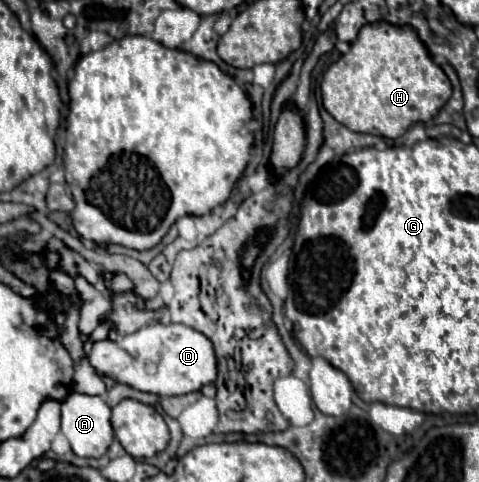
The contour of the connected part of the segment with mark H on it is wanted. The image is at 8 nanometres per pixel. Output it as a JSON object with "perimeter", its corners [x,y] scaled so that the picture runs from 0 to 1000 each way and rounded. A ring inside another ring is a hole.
{"perimeter":[[[777,46],[747,66],[731,108],[685,137],[668,187],[676,224],[731,270],[831,286],[860,257],[906,245],[935,212],[944,174],[860,54]]]}

